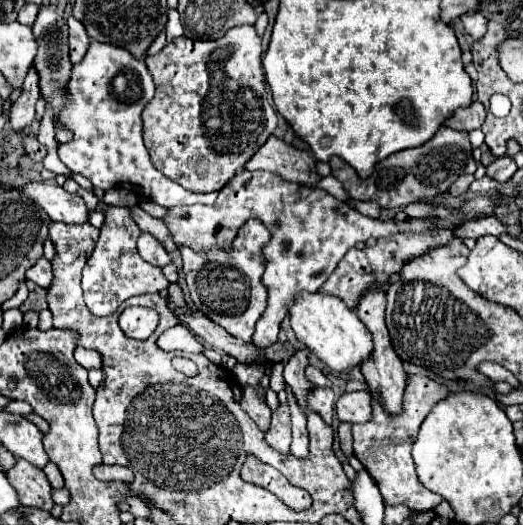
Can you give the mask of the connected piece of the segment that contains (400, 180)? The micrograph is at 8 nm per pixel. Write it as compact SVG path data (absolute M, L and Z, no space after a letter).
M443 126L427 144L395 152L379 162L367 180L361 180L357 172L341 158L331 158L329 164L333 170L331 174L343 182L353 200L375 200L381 204L381 208L399 208L419 202L421 198L433 198L441 192L447 192L459 176L473 174L477 170L477 162L473 160L471 150L469 132Z

